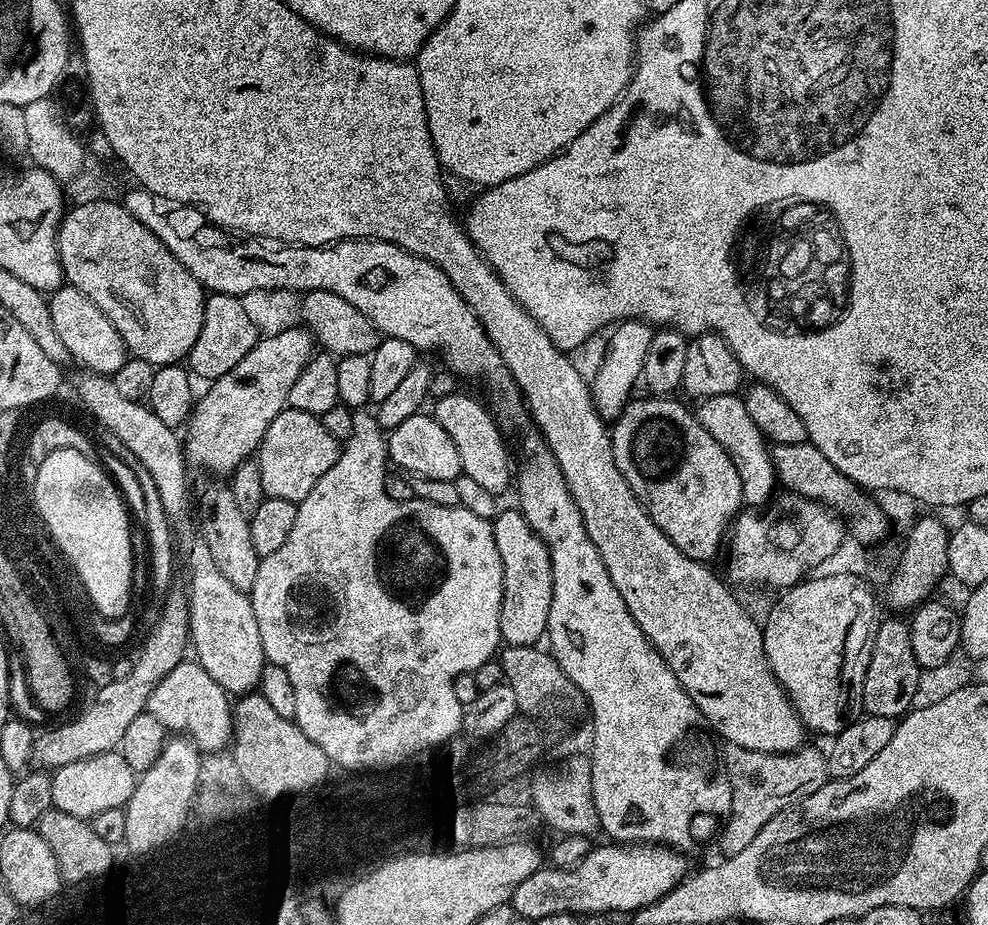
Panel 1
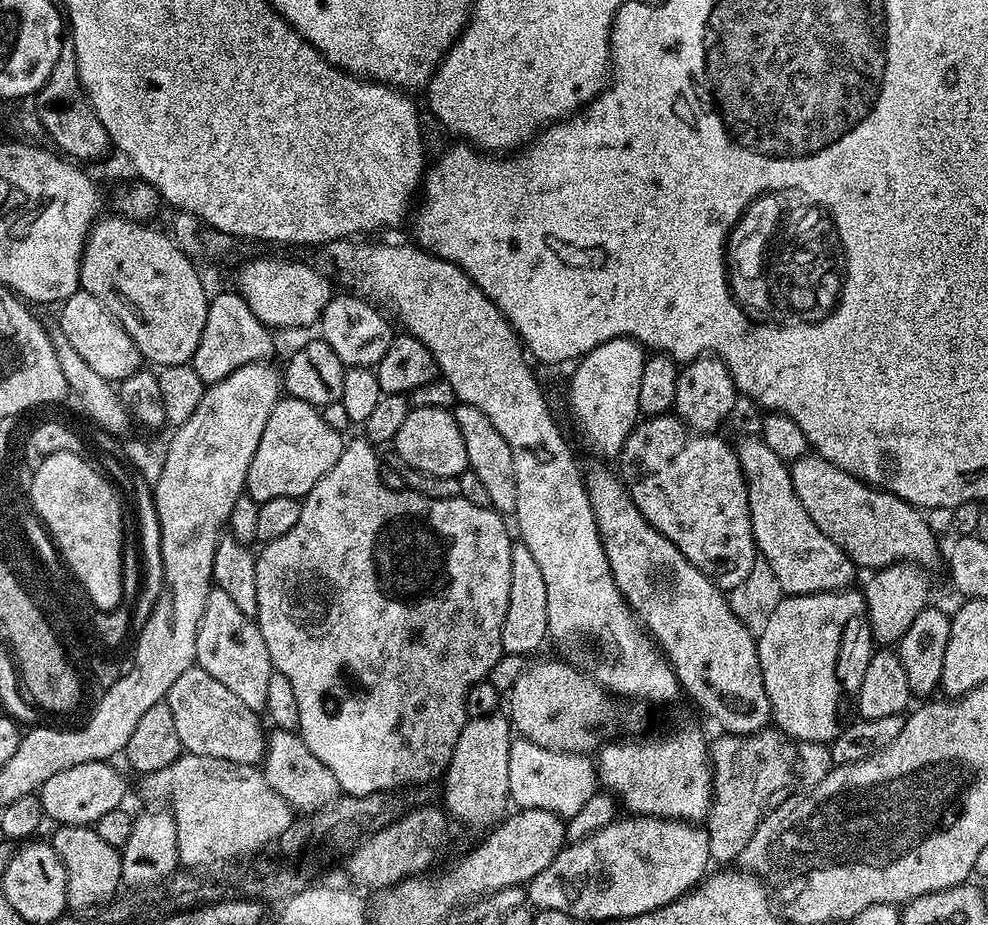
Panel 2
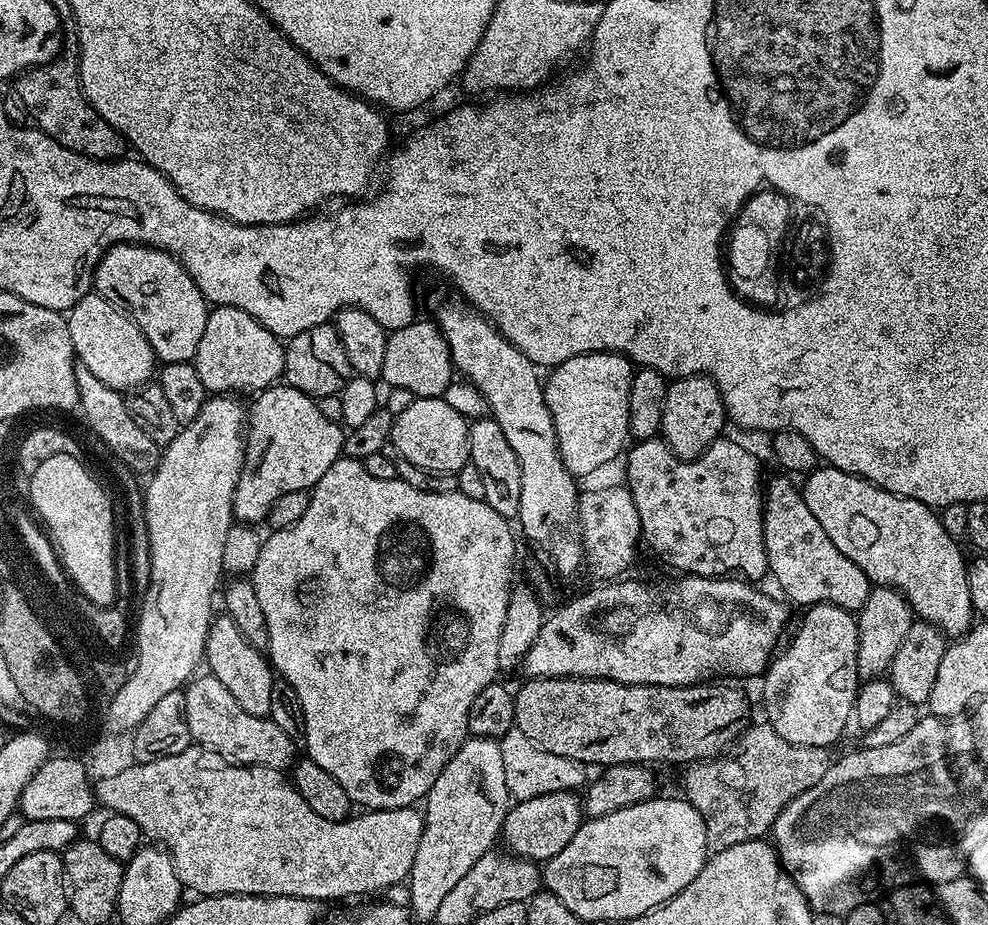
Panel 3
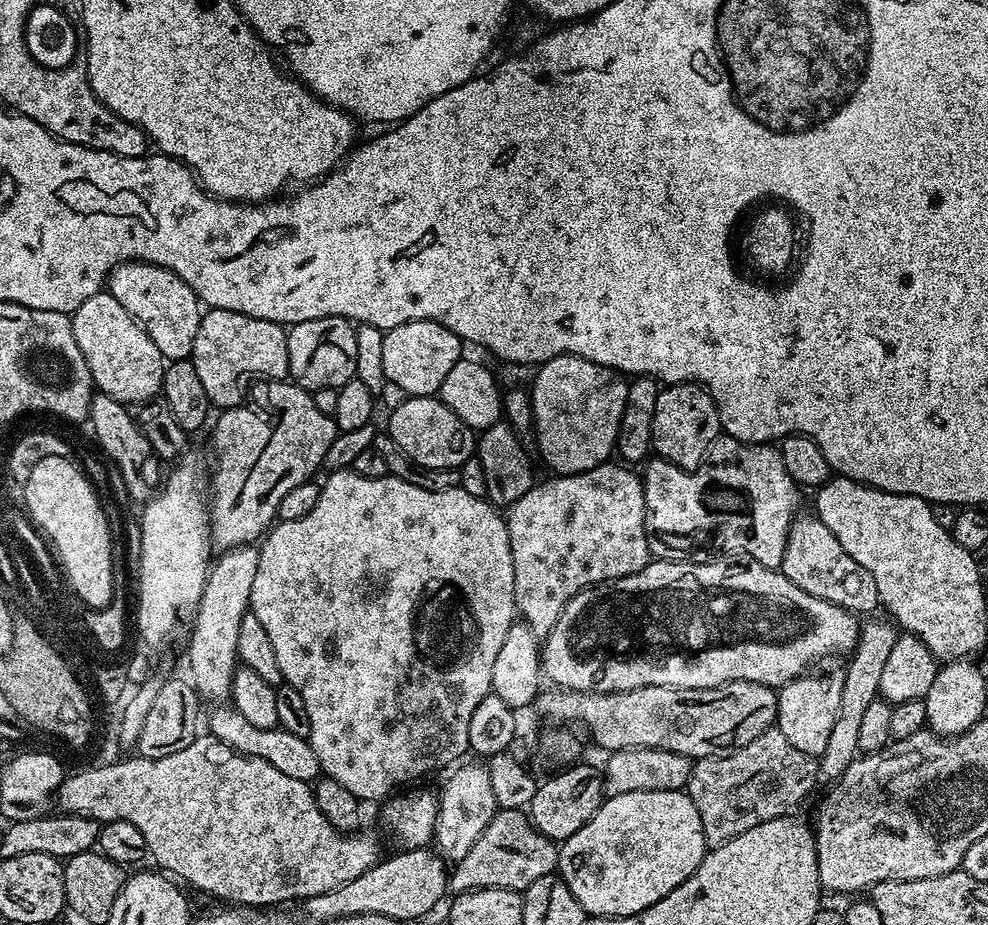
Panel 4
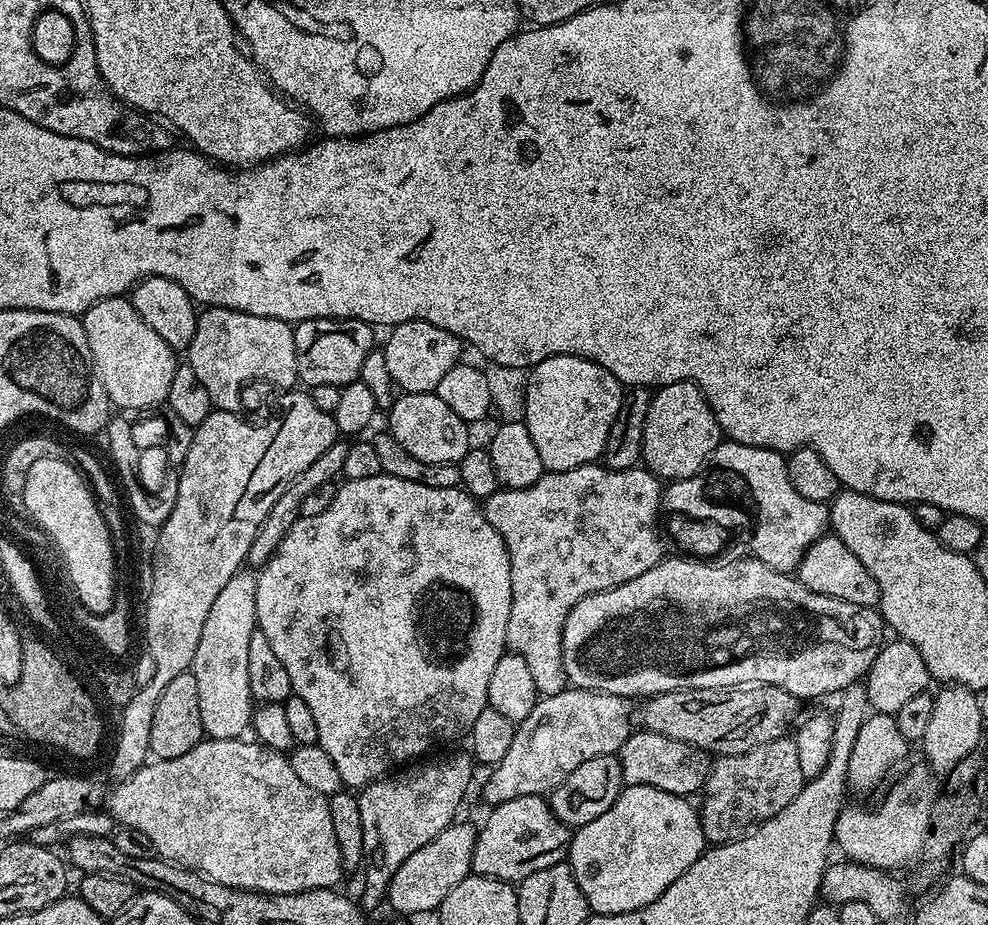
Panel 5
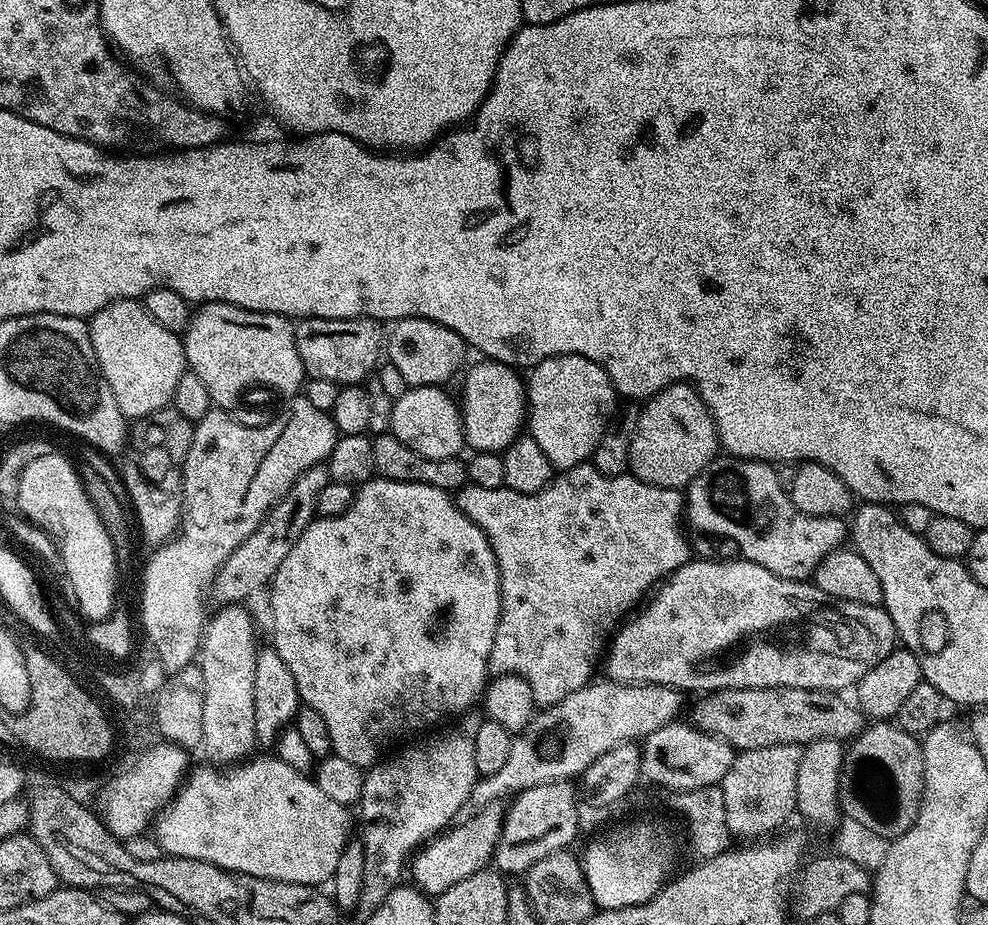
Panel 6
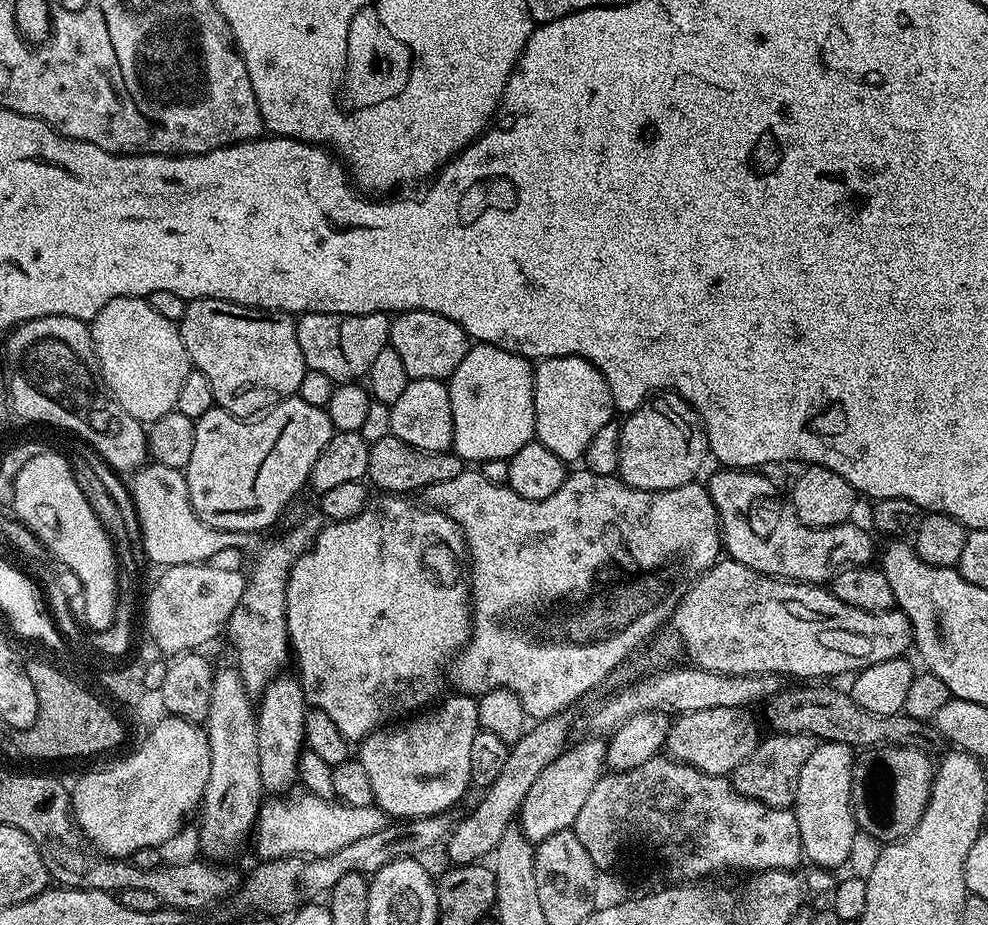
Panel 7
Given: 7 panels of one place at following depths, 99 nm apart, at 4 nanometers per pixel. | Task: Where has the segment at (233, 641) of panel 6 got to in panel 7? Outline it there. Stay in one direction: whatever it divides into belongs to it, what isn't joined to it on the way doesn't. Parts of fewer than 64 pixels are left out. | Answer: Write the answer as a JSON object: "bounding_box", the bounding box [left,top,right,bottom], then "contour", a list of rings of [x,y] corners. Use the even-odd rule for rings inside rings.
{"bounding_box":[200,666,266,862],"contour":[[[235,666],[216,668],[206,731],[210,746],[210,778],[202,801],[204,817],[200,820],[200,844],[205,857],[224,862],[243,846],[247,836],[249,839],[253,835],[260,805],[266,796],[258,770],[256,708]]]}

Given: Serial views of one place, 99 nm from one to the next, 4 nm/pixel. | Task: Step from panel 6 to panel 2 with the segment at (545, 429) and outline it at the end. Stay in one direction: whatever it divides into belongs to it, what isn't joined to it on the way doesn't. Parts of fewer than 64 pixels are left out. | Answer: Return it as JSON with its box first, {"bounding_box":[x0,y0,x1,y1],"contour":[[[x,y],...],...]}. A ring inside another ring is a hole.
{"bounding_box":[568,336,646,457],"contour":[[[627,336],[602,342],[580,357],[568,384],[568,408],[580,436],[600,456],[619,457],[626,438],[641,419],[638,389],[646,359],[643,344]]]}

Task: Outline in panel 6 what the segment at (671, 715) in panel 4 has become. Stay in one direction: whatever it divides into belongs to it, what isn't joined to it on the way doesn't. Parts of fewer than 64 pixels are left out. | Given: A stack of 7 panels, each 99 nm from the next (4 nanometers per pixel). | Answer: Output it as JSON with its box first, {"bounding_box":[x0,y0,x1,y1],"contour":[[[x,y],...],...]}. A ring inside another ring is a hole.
{"bounding_box":[691,688,866,752],"contour":[[[722,688],[718,692],[704,694],[699,697],[700,700],[692,708],[691,723],[697,728],[701,728],[703,732],[711,732],[714,736],[721,738],[728,744],[732,745],[733,749],[745,752],[746,750],[758,750],[766,746],[778,746],[779,744],[799,744],[807,746],[814,743],[815,740],[838,740],[841,742],[851,741],[853,738],[860,735],[866,727],[866,716],[863,711],[851,699],[843,700],[843,695],[840,692],[823,692],[817,688]]]}

